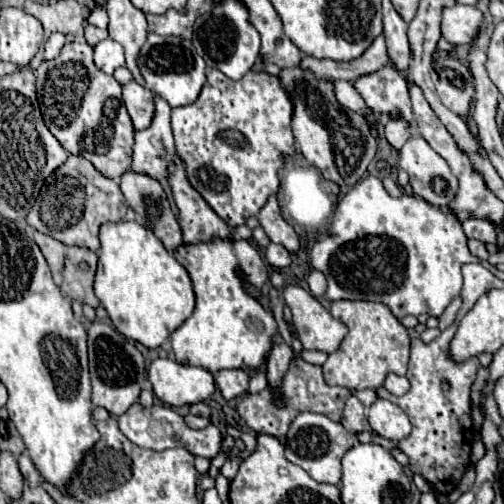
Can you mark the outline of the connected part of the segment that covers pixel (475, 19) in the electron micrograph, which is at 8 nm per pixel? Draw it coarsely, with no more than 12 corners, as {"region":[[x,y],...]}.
{"region":[[470,5],[444,9],[442,37],[450,45],[472,43],[484,17]]}

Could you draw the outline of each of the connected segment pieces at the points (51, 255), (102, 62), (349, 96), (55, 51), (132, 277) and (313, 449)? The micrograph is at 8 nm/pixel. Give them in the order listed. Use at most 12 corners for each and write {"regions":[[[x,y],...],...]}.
{"regions":[[[34,231],[36,245],[58,277],[64,269],[66,245]],[[112,39],[98,41],[94,63],[112,75],[124,65],[124,49]],[[334,81],[340,105],[370,115],[370,109],[348,81]],[[52,33],[44,43],[44,57],[56,59],[60,55],[66,37]],[[138,221],[102,223],[96,297],[160,347],[194,311],[186,269]],[[320,413],[296,415],[286,459],[318,483],[340,483],[352,435]]]}

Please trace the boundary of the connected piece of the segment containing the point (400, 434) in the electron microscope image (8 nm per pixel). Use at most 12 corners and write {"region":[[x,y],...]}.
{"region":[[386,399],[370,405],[380,437],[400,441],[412,431],[408,415]]}

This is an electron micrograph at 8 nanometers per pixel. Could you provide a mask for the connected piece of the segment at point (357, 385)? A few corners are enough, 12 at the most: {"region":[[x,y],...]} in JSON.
{"region":[[334,301],[348,327],[324,381],[378,389],[406,375],[410,337],[384,303]]}

